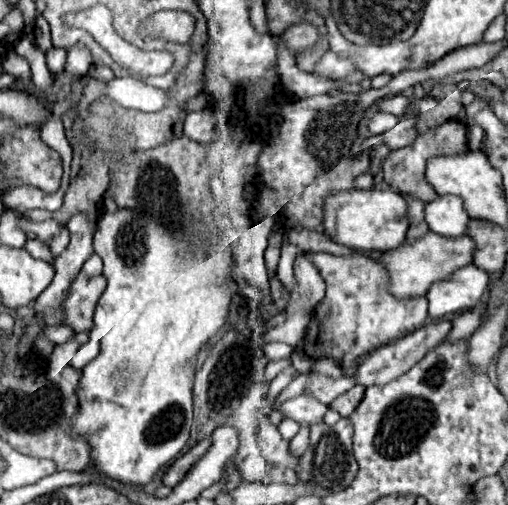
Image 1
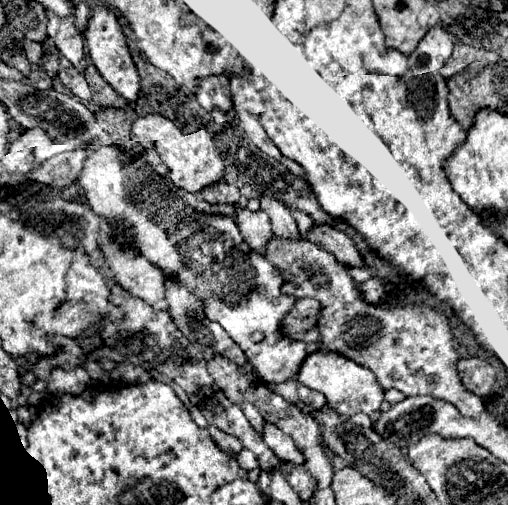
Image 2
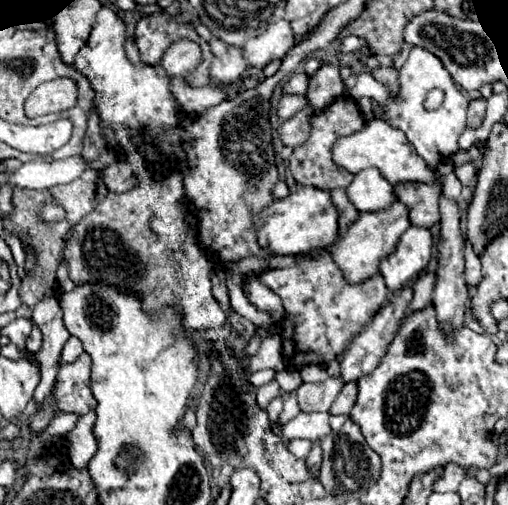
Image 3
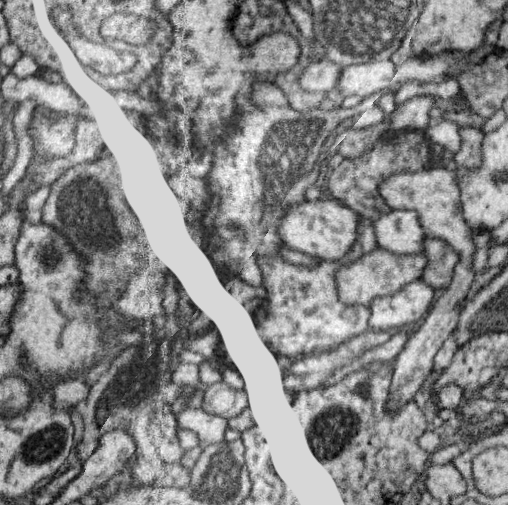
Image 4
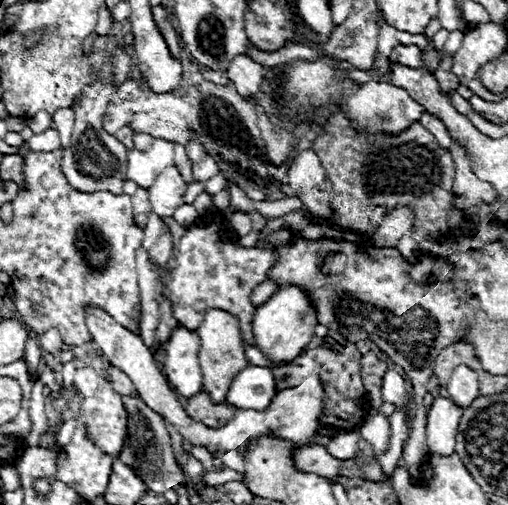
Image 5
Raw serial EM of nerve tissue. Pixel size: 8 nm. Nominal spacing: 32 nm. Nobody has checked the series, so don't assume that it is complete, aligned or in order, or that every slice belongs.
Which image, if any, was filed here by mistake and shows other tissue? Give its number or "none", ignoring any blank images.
2

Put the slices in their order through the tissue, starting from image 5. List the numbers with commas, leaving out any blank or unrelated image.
5, 4, 3, 1

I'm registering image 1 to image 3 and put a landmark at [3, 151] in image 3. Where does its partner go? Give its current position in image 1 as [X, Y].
[101, 58]

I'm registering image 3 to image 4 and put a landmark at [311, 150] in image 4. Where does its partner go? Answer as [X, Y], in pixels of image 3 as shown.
[264, 124]

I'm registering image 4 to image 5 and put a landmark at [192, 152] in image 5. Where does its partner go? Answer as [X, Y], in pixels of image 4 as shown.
[178, 391]

